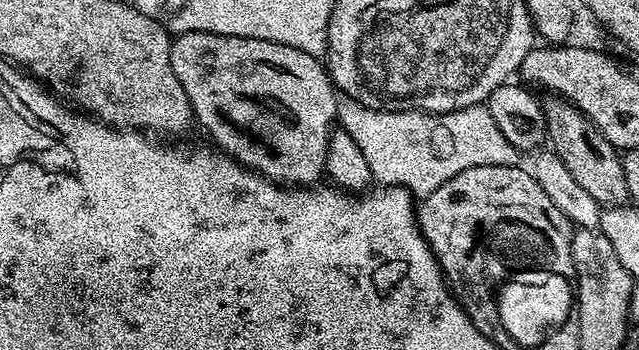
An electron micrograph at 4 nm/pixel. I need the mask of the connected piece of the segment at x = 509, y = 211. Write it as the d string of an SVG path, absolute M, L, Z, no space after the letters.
M478 165L474 169L462 169L462 173L438 185L434 193L423 196L418 203L416 221L439 262L445 283L472 323L481 329L486 329L490 322L495 322L496 290L511 273L536 268L567 277L576 274L572 260L574 224L550 201L545 190L532 176L531 170L524 168L523 171L522 167Z

